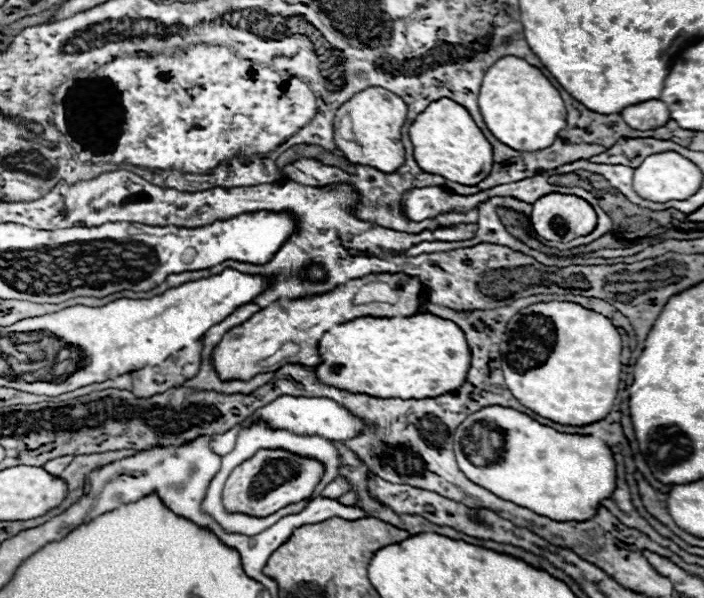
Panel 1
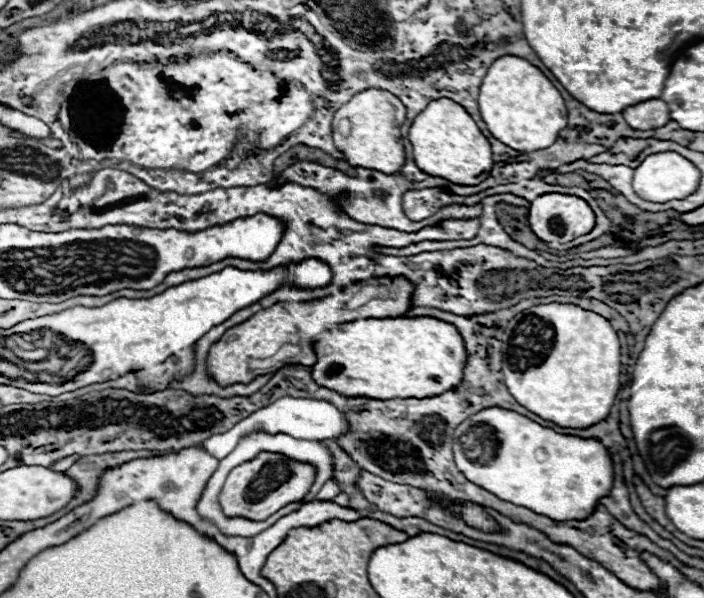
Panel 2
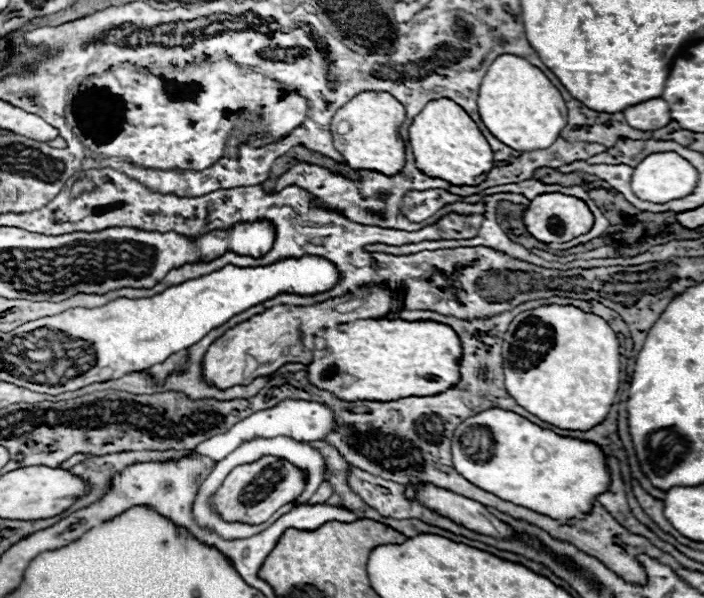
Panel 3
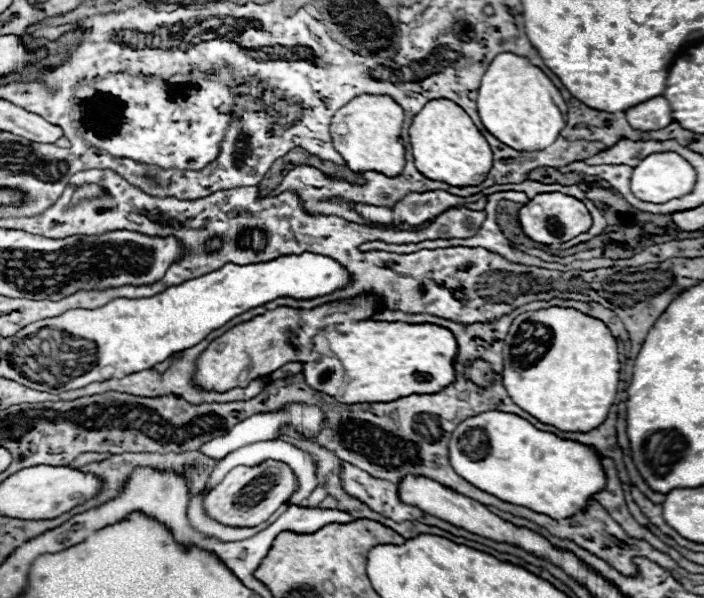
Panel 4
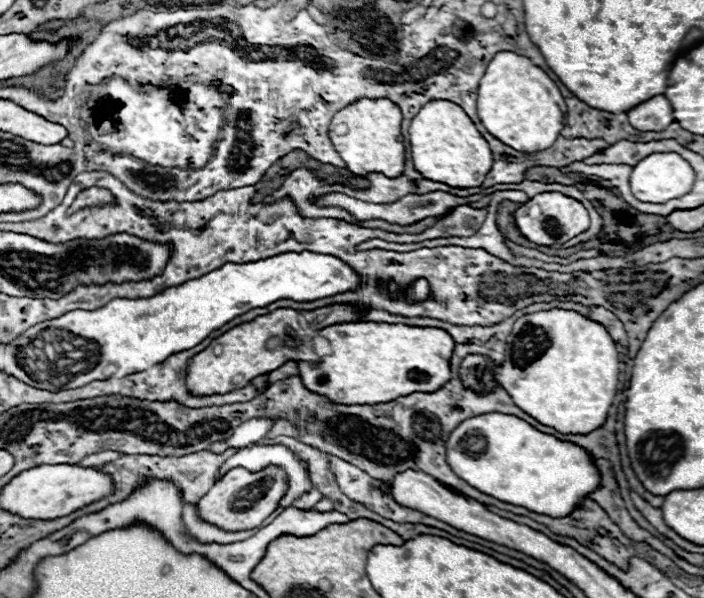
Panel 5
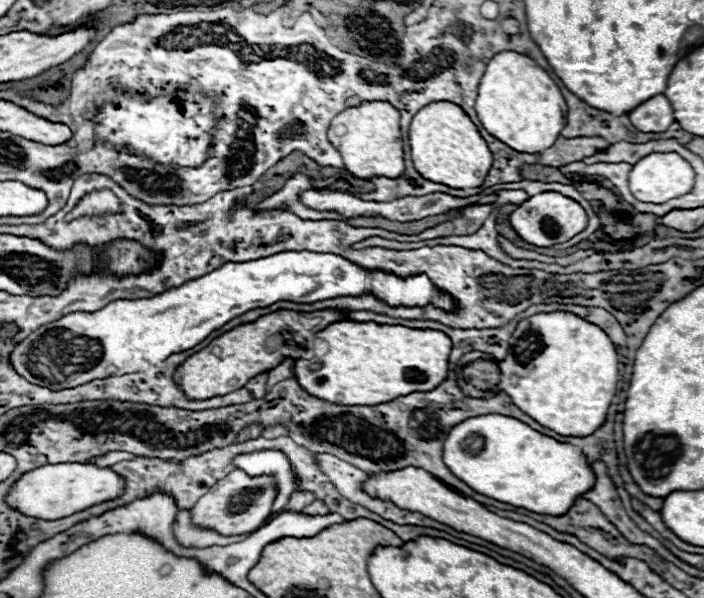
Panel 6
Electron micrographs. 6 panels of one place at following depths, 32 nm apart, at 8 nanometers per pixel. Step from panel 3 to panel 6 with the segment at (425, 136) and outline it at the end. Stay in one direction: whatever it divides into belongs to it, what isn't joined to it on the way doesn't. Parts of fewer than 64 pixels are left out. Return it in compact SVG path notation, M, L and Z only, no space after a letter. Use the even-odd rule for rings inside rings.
M432 102L412 118L410 148L416 170L430 182L440 182L450 188L482 186L492 166L492 152L486 140L480 136L466 112L452 102Z

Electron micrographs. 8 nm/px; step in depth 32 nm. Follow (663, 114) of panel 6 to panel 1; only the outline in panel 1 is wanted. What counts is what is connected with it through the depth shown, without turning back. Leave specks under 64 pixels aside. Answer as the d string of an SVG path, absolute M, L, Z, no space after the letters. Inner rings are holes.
M640 102L640 106L628 106L628 110L620 112L622 118L628 122L628 126L636 130L650 130L660 128L668 122L668 106L664 102Z

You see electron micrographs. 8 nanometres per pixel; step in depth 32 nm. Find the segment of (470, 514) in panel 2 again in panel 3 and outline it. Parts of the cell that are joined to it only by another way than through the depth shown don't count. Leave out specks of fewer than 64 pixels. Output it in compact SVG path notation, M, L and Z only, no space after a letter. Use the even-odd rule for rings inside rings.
M432 484L428 486L418 486L420 492L420 502L426 504L432 510L438 510L442 516L448 516L450 520L464 524L466 528L486 534L486 536L496 536L496 538L508 538L512 536L512 530L502 524L498 518L494 518L482 504L456 496L446 490L438 490Z

